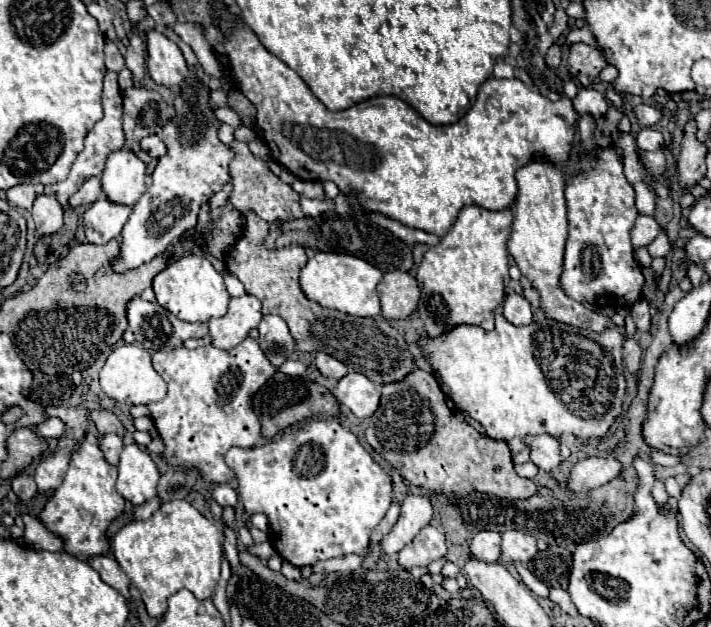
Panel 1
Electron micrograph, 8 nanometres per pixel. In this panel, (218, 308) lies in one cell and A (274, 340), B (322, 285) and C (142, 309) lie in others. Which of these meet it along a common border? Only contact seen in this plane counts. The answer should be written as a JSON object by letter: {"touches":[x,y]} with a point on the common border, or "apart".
{"A":"apart","B":"apart","C":{"touches":[178,317]}}

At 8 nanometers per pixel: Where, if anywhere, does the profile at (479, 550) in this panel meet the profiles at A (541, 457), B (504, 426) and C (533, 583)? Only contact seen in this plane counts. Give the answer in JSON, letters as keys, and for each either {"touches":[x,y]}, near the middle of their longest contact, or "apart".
{"A":"apart","B":"apart","C":"apart"}

